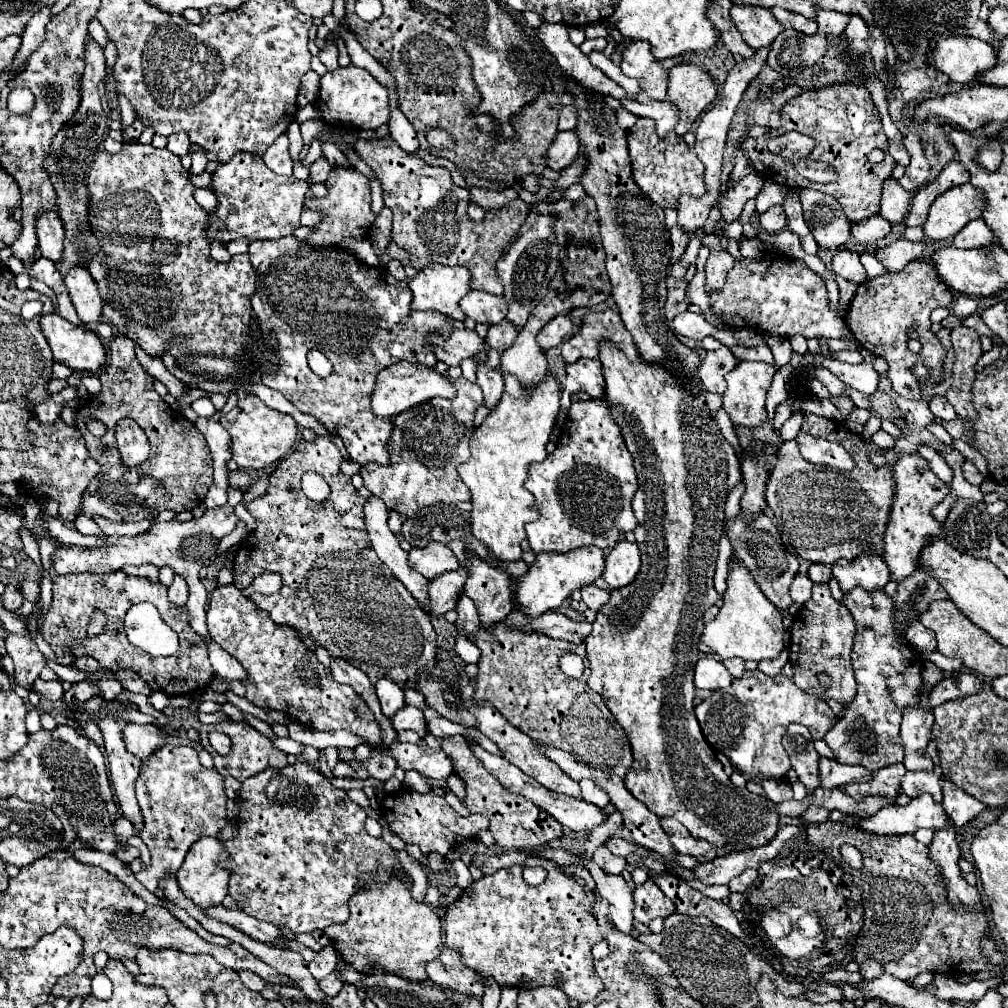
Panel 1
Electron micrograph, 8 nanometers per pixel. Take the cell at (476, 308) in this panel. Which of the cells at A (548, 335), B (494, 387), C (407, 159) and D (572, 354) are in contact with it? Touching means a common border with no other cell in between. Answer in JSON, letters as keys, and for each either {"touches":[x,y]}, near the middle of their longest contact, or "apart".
{"A":"apart","B":"apart","C":{"touches":[487,292]},"D":"apart"}

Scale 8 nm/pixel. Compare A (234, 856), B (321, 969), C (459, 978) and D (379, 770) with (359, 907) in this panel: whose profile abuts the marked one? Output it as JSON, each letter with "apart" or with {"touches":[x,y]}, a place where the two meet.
{"A":{"touches":[360,890]},"B":{"touches":[335,949]},"C":{"touches":[429,961]},"D":"apart"}

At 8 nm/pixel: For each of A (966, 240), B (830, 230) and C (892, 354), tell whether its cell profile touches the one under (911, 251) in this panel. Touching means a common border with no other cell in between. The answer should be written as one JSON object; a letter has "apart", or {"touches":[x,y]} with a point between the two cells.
{"A":"apart","B":"apart","C":{"touches":[903,267]}}

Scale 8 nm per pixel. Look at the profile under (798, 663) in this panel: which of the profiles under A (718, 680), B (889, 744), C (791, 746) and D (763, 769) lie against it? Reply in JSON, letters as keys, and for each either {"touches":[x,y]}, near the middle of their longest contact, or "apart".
{"A":"apart","B":{"touches":[851,652]},"C":"apart","D":{"touches":[805,690]}}

